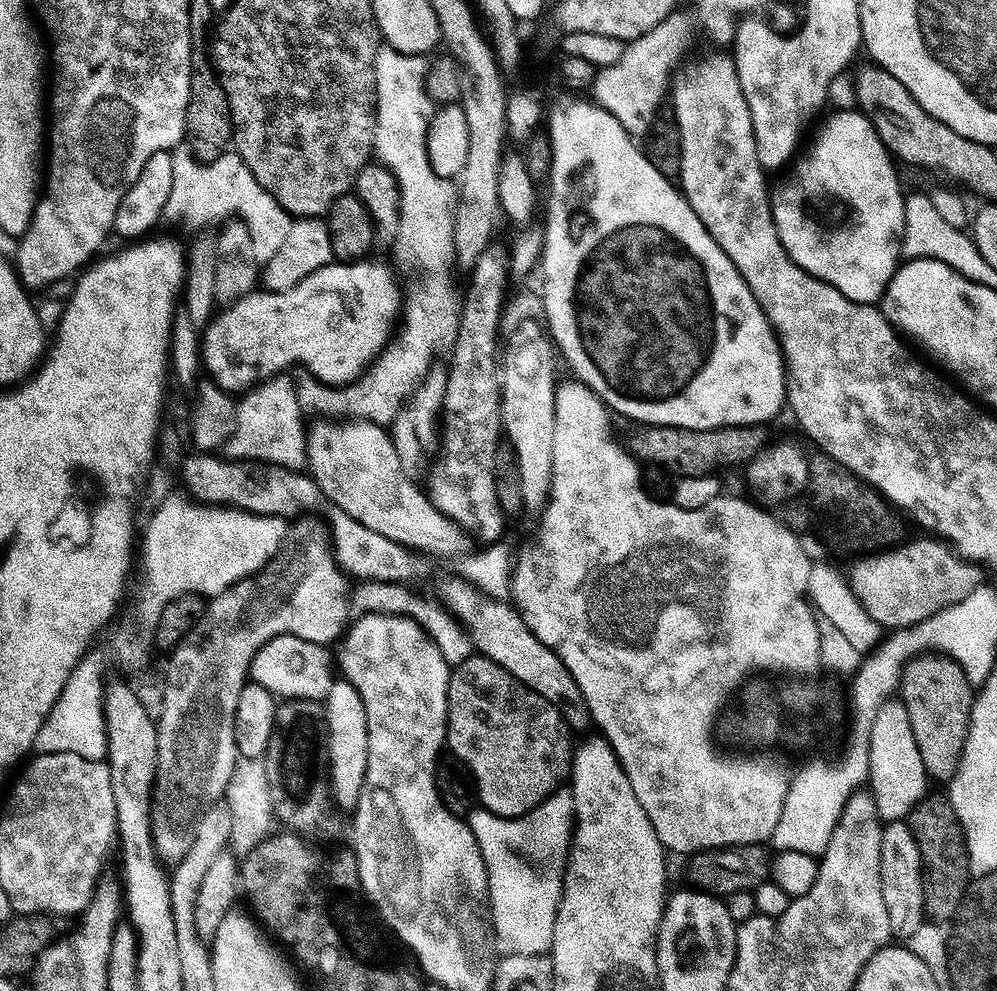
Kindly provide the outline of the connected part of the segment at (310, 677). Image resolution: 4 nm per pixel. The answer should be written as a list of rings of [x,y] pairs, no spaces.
[[[286,634],[279,635],[278,638],[271,639],[270,642],[258,650],[258,654],[251,660],[251,670],[249,677],[255,684],[260,684],[264,689],[268,689],[273,695],[283,699],[298,700],[318,700],[327,699],[329,690],[334,683],[332,668],[334,672],[334,662],[330,660],[329,649],[325,645],[310,642],[308,639]]]

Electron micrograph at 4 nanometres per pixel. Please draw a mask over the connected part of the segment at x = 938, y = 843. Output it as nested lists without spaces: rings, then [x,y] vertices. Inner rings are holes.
[[[929,794],[913,806],[906,822],[918,842],[920,861],[924,863],[924,915],[932,922],[951,921],[970,883],[968,847],[964,845],[964,831],[952,804],[947,795]]]

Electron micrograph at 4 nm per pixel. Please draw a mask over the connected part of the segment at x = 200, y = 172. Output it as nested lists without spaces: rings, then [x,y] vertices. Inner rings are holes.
[[[177,146],[171,149],[171,153],[170,167],[174,179],[162,217],[165,225],[181,224],[184,228],[200,228],[208,208],[217,208],[220,212],[232,212],[228,214],[235,214],[244,221],[253,238],[257,261],[265,262],[277,254],[290,230],[293,217],[260,185],[258,178],[254,178],[246,162],[235,150],[223,152],[216,160],[207,162],[197,160],[187,146]]]

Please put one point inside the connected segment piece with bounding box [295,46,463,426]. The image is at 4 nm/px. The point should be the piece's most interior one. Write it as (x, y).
(431, 306)

